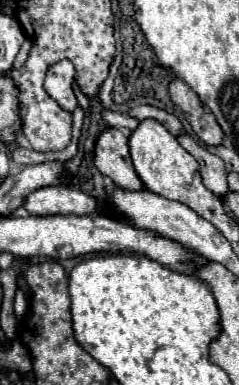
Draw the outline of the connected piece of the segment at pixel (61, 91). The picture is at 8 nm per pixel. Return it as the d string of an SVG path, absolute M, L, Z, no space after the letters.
M64 59L48 69L44 89L62 109L74 111L78 107L78 101L72 83L74 83L74 65L68 59Z

